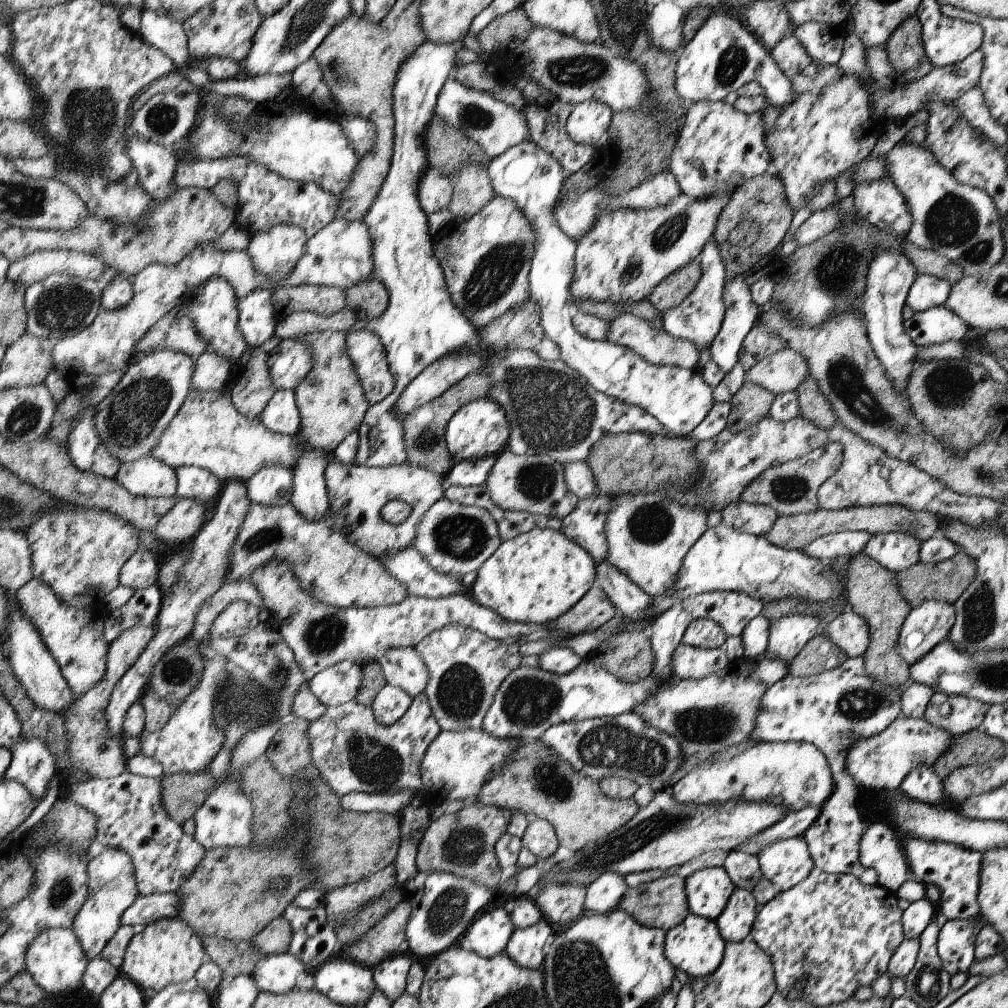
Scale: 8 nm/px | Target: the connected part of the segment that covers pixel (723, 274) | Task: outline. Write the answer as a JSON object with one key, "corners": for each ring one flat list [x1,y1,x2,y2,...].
{"corners":[[714,238,706,244,698,260,701,262,702,276,696,288,676,308,662,311,660,314,662,328,676,338,693,342,699,348,700,354,713,343,714,337,723,323,725,317,723,290,728,274]]}

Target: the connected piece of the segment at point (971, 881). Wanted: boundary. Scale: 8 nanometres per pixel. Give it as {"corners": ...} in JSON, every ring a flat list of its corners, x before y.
{"corners":[[899,834,915,880,925,886,936,885,941,890,942,904,939,914,946,916,948,921,980,917,977,898,983,854,955,844,925,841]]}

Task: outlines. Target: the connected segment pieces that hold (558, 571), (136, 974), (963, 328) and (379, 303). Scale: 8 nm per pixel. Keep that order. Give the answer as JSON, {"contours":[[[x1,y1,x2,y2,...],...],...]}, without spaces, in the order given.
{"contours":[[[533,528,516,538,505,540,495,554,478,570,471,591,481,605,494,609,509,621,546,625,560,618,589,592,597,580,593,556,581,545,571,541,561,530]],[[174,917,163,918,137,929,131,943,126,947,122,965,118,968,120,974,129,977,143,991,150,988,154,992,161,991,169,984,185,983,194,979,204,962,206,952,200,938,188,925,179,917]],[[944,305,918,311,903,325,910,340,917,347,929,347,946,341,962,341,969,326]],[[376,277,346,290,346,307,358,320,371,321,385,314,389,308,390,292]]]}

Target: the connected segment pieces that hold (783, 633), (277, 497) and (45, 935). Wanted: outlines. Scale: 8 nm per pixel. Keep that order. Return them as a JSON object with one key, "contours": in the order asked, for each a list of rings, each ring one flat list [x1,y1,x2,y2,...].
{"contours":[[[802,613,779,618,775,623,771,622,765,657,790,664,804,645,821,630,821,623,815,615]],[[280,465,262,467,252,479,246,480,249,499,264,506,284,507,291,504,294,488,293,471]],[[50,929,41,932,27,951,27,970,32,975,34,982,39,984,48,994,64,992,64,990,76,990,81,988,83,977,86,976,90,958,83,951,74,929]]]}

